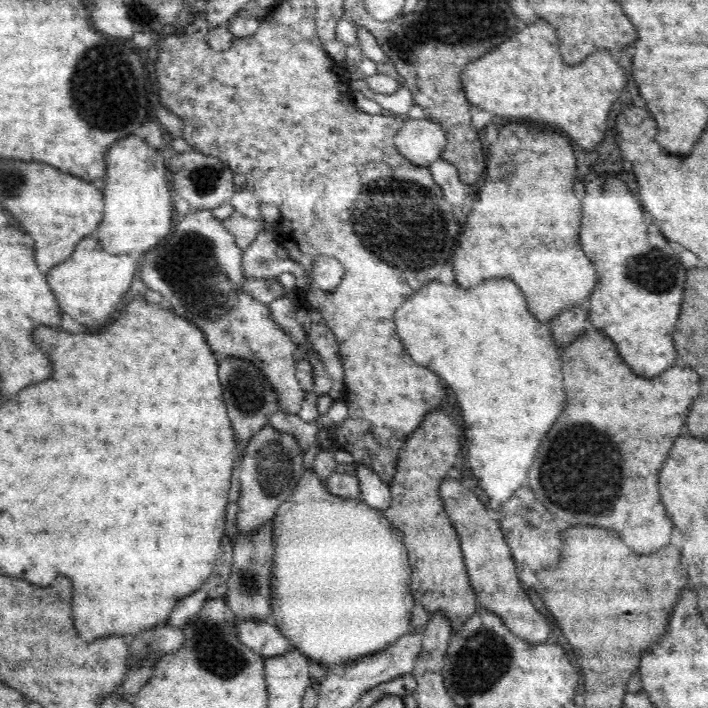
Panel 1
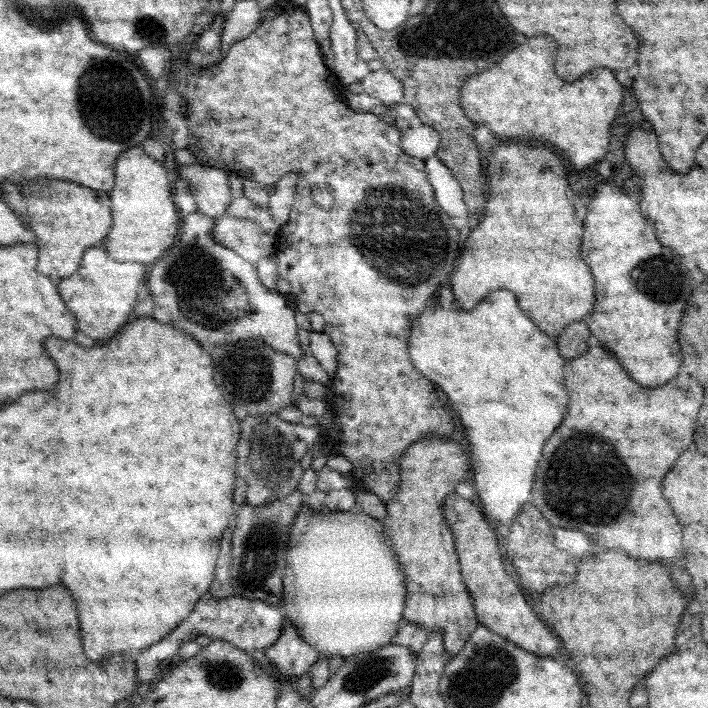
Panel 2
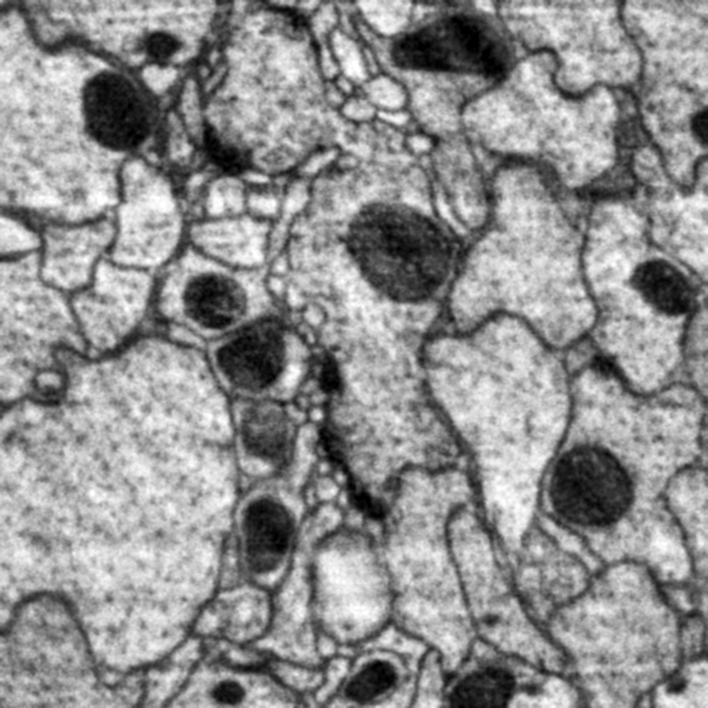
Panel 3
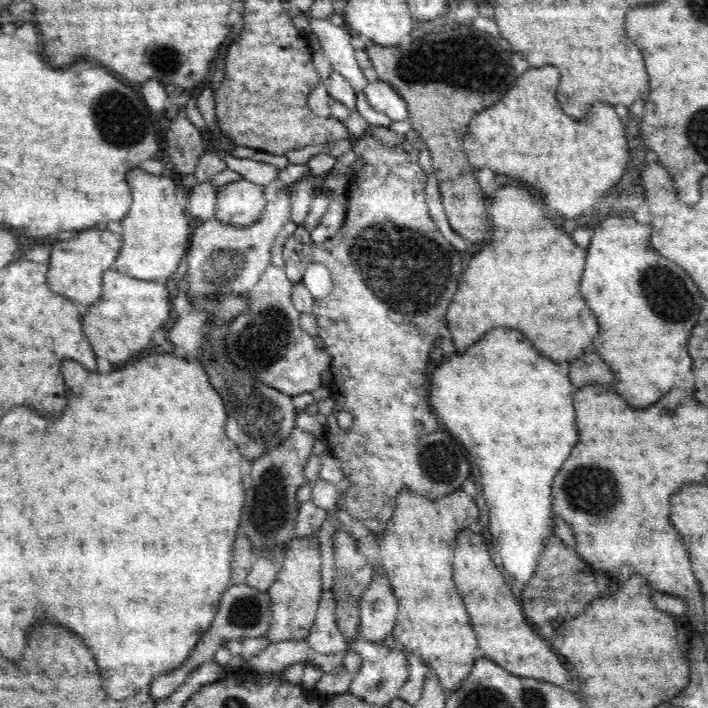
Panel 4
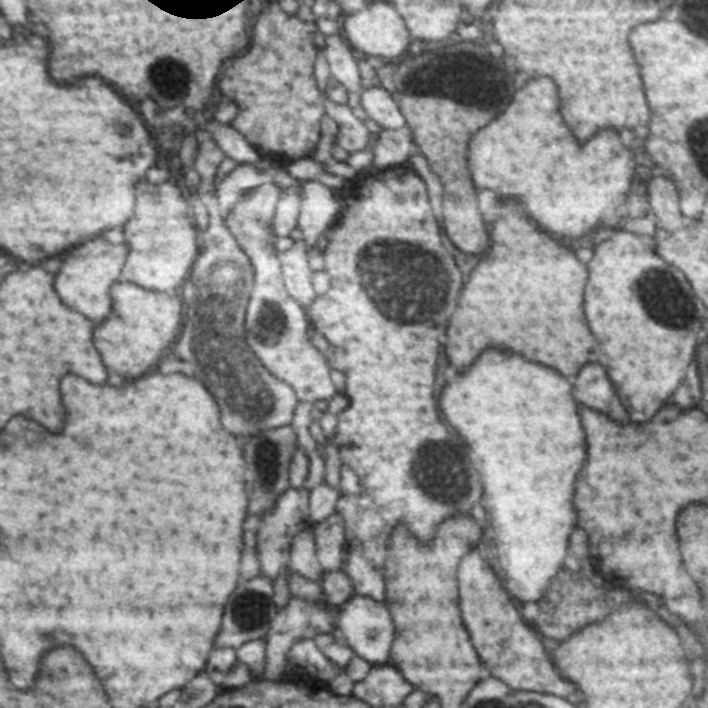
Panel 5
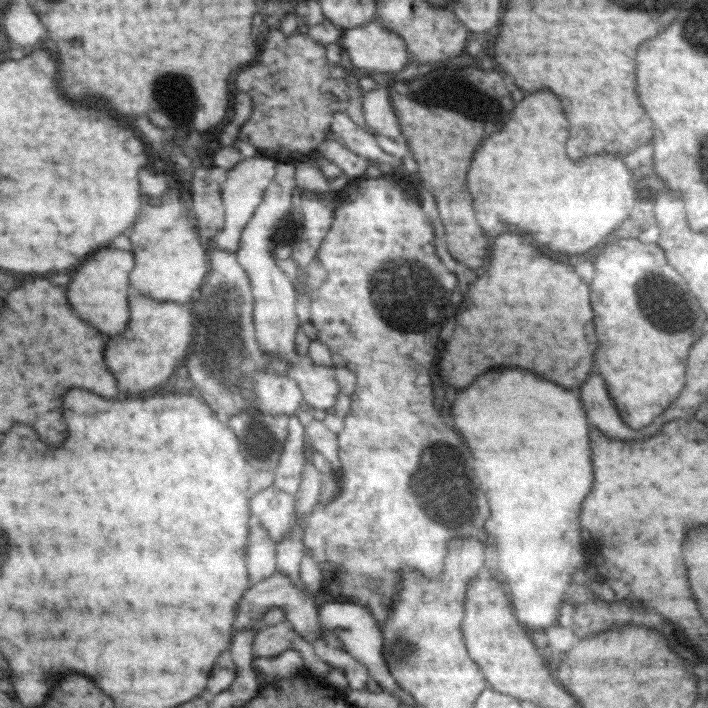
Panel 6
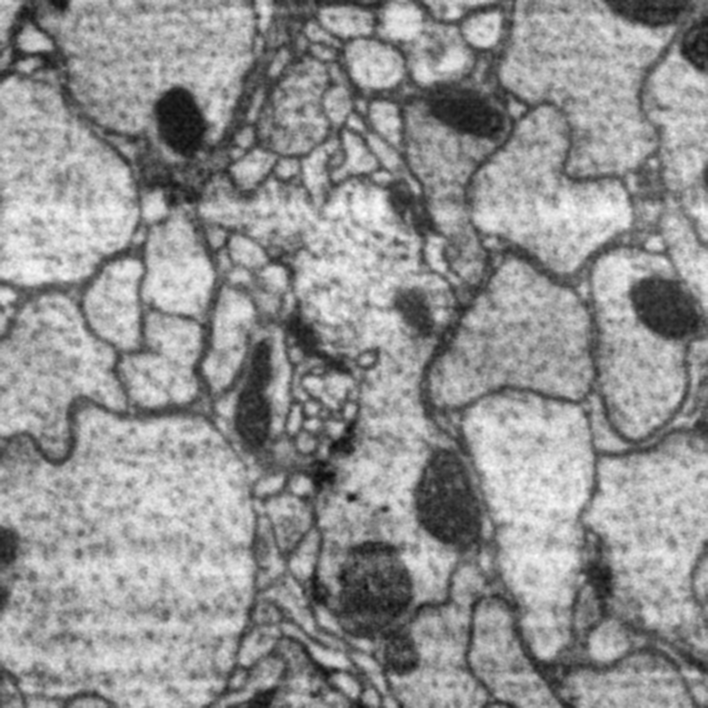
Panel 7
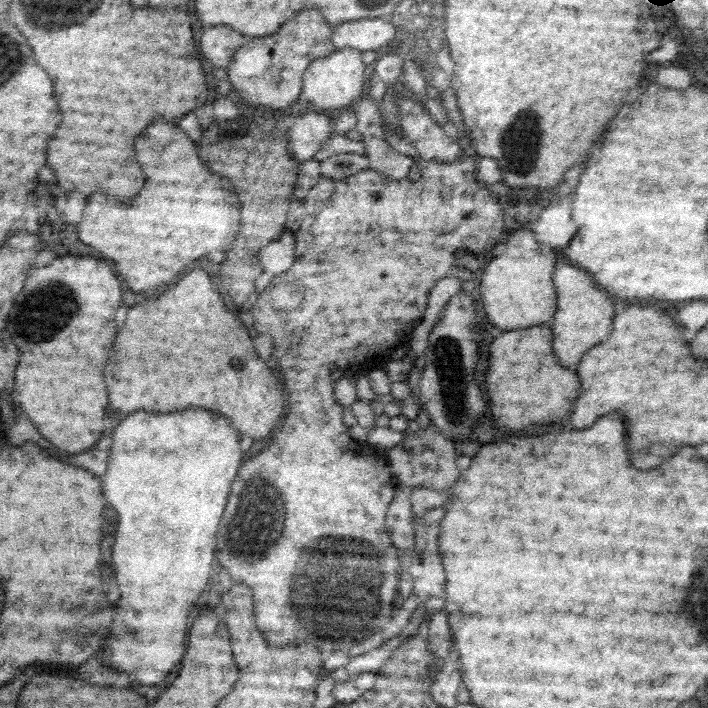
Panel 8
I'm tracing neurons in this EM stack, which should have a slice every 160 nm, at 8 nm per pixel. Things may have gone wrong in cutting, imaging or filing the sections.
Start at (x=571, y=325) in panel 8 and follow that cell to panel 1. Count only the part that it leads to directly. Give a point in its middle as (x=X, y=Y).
(x=57, y=211)

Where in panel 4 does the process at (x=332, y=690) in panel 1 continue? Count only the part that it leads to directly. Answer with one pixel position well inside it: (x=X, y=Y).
(x=383, y=671)

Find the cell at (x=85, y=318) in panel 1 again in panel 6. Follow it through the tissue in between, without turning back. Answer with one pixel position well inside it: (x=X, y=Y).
(x=160, y=333)

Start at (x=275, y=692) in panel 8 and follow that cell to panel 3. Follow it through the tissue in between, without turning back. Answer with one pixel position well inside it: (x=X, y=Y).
(x=430, y=603)

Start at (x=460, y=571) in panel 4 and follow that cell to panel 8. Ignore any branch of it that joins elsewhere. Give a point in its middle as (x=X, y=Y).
(x=206, y=672)

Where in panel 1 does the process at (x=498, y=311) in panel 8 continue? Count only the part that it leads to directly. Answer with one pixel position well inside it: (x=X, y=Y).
(x=138, y=207)

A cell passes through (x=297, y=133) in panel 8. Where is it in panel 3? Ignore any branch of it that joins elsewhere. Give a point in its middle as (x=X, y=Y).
(x=384, y=92)

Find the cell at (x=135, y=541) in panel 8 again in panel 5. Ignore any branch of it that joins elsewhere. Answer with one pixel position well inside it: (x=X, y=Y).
(x=520, y=419)

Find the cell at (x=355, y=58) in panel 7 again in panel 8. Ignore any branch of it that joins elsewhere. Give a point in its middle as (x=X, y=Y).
(x=336, y=82)

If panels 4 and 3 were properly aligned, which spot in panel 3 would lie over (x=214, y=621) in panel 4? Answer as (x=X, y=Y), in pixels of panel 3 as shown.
(x=214, y=621)

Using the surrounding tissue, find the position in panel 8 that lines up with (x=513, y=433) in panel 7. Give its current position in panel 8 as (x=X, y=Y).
(x=194, y=433)

